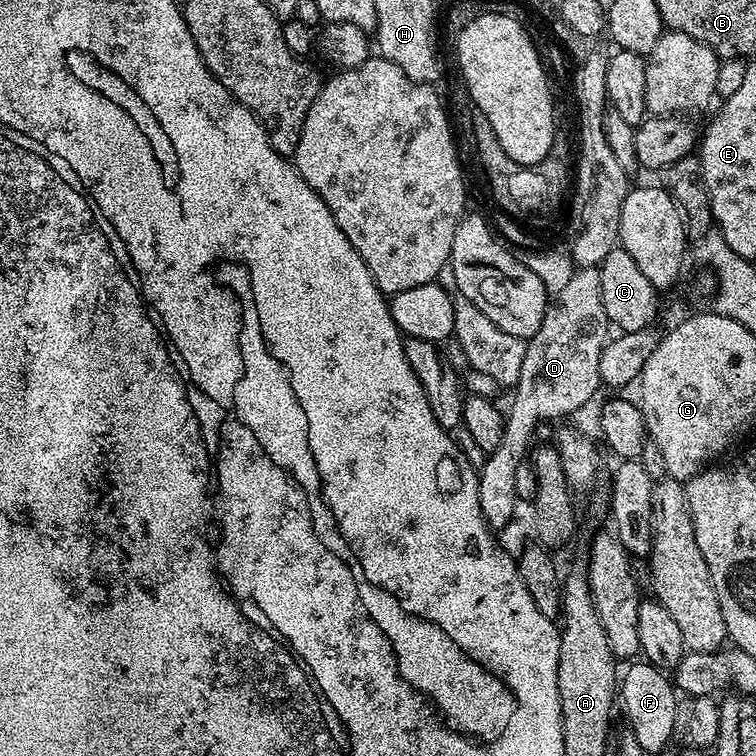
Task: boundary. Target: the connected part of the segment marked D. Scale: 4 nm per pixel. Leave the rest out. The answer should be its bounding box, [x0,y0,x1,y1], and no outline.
[478,268,610,530]

